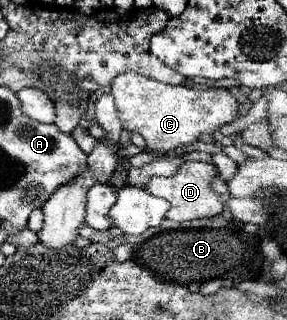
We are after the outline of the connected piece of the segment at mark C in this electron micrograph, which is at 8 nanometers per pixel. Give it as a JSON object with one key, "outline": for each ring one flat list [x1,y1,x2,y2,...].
{"outline":[[137,73,117,75,111,85,115,105,123,127,131,133,139,133,146,140,147,153,165,155,177,149,177,145,191,145,203,135,211,135,225,123,239,117,239,103,227,89,187,89,185,85,167,85,153,81]]}

